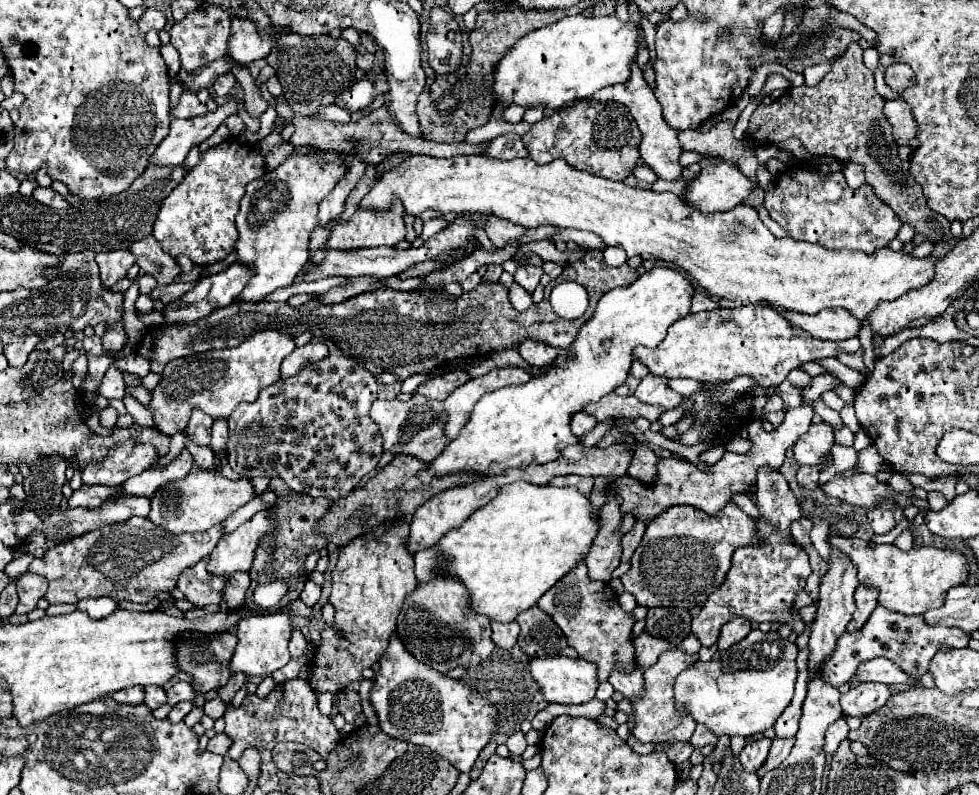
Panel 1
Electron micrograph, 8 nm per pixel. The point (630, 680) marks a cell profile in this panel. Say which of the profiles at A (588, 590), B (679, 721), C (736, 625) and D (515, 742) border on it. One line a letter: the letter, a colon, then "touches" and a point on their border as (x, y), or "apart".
A: touches (619, 668)
B: touches (643, 686)
C: apart
D: apart

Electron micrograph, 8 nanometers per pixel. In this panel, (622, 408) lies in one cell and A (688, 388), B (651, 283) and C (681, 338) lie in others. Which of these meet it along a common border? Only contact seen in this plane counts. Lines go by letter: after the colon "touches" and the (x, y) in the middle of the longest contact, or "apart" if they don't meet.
A: apart
B: touches (598, 400)
C: apart

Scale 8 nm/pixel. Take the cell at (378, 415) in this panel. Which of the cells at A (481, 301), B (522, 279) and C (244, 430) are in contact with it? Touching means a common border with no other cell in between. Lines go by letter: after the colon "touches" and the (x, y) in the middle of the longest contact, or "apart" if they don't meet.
A: apart
B: apart
C: touches (376, 425)

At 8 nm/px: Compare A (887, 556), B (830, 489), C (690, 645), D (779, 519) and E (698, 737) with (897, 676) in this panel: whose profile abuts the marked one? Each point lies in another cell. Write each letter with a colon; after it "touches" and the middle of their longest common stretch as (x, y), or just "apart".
A: apart
B: apart
C: apart
D: apart
E: apart

